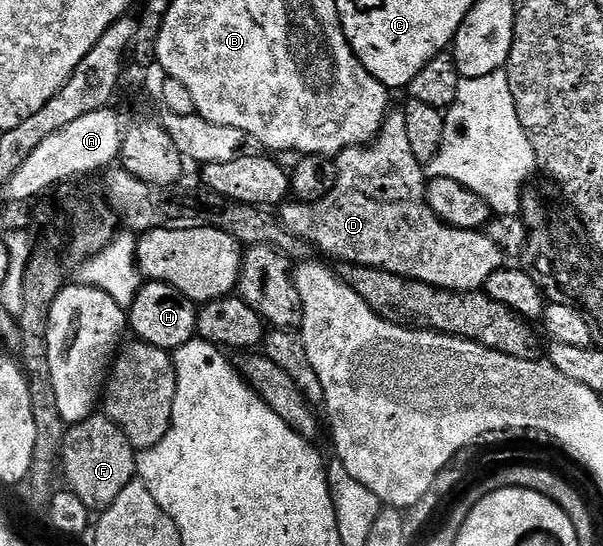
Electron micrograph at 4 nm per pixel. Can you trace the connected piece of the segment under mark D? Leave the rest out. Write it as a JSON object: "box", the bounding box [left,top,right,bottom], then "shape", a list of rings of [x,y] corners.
{"box":[277,109,505,291],"shape":[[[391,109],[379,134],[370,143],[347,147],[341,152],[337,185],[333,185],[333,193],[329,193],[329,197],[321,197],[321,201],[312,203],[288,201],[278,208],[277,215],[287,230],[311,244],[316,252],[332,255],[335,261],[385,269],[446,291],[486,288],[489,277],[505,266],[504,251],[482,230],[466,231],[441,221],[427,204],[428,182],[424,164],[413,157],[413,144],[405,130],[405,113],[402,109]]]}

